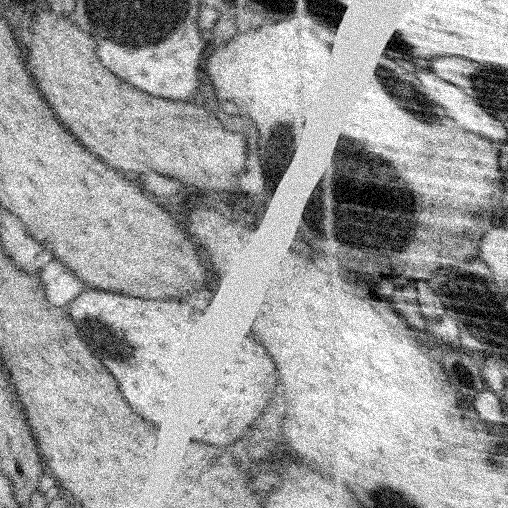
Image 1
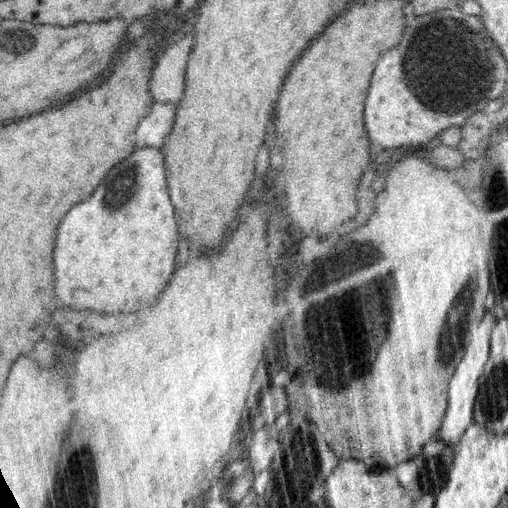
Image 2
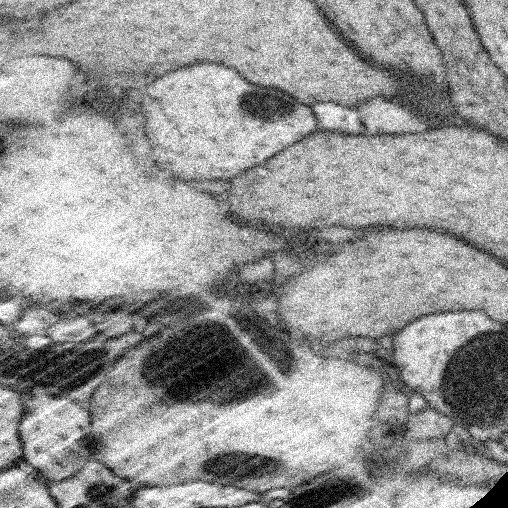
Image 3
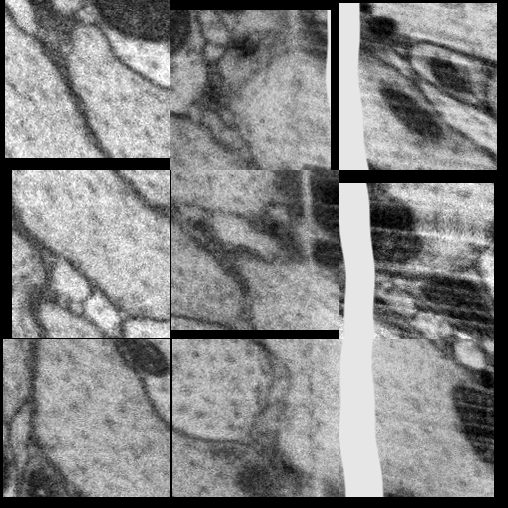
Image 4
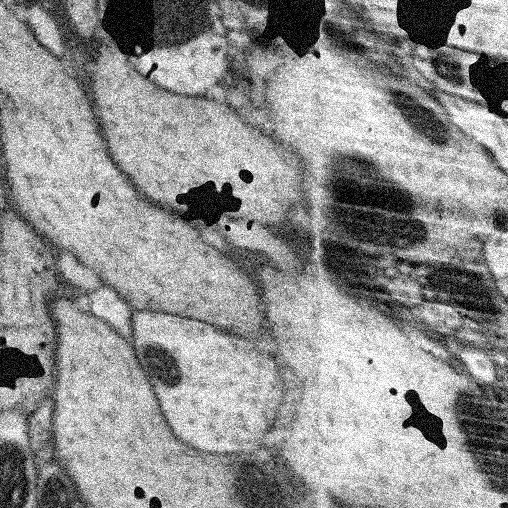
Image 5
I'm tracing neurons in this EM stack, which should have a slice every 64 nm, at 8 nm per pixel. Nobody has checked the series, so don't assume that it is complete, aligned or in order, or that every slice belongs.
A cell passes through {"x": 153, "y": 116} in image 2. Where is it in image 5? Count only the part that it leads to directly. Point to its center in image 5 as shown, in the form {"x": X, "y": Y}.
{"x": 106, "y": 304}

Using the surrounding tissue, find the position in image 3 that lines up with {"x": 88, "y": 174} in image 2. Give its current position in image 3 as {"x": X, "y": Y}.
{"x": 275, "y": 70}

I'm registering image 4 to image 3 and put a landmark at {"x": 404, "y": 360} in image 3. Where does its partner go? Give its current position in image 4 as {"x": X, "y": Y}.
{"x": 191, "y": 90}

